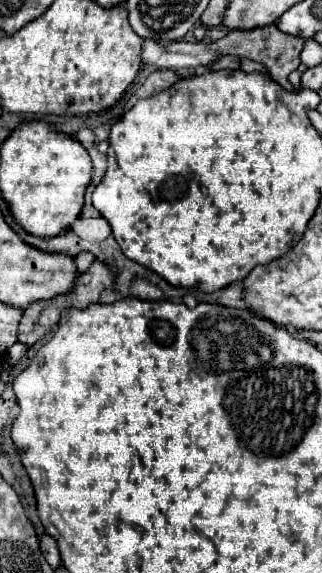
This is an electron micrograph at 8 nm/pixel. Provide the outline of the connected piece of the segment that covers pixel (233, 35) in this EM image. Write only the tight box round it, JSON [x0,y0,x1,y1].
[210,24,304,90]

